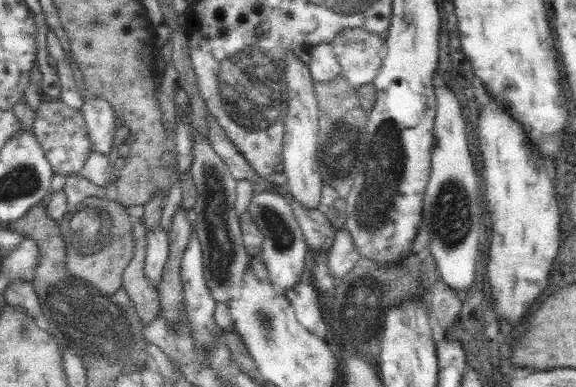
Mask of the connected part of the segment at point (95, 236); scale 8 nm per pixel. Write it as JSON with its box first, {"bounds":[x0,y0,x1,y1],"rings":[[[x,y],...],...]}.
{"bounds":[56,197,135,295],"rings":[[[88,197],[73,211],[56,220],[65,240],[68,271],[85,279],[106,295],[112,295],[123,285],[123,271],[132,259],[135,249],[133,227],[129,210],[115,197]]]}

